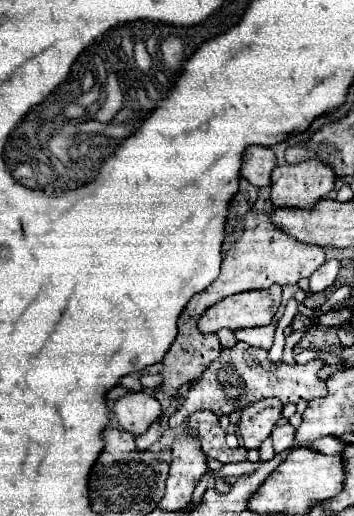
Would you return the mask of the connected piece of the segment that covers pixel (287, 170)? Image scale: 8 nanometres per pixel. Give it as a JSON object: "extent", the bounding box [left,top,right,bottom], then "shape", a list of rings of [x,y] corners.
{"extent":[271,160,333,208],"shape":[[[303,160],[299,164],[279,164],[271,174],[273,206],[311,208],[333,190],[333,168],[321,160]]]}

